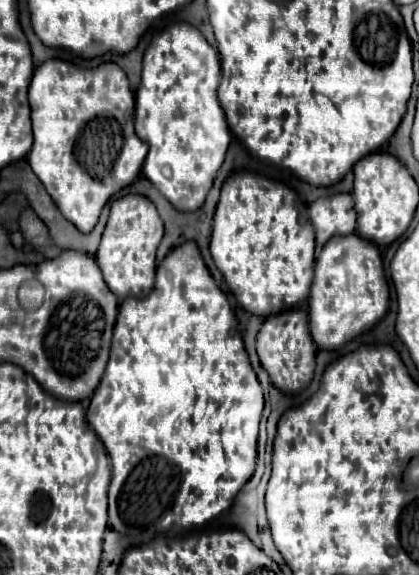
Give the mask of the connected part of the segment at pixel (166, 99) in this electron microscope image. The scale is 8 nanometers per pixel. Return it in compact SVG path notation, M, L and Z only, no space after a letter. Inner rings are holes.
M189 23L165 29L143 57L141 87L135 95L135 133L149 145L145 177L177 211L197 211L223 165L231 133L217 101L221 63L215 47Z

